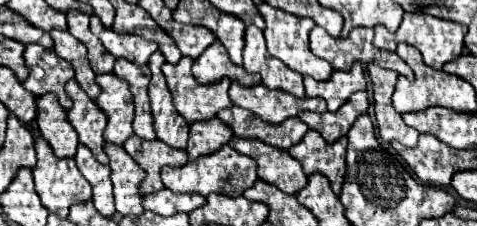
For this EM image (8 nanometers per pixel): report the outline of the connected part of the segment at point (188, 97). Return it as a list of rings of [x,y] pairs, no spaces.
[[[182,58],[178,64],[166,62],[162,66],[166,84],[172,92],[174,108],[188,124],[216,118],[220,110],[232,106],[232,100],[228,96],[228,88],[230,88],[228,78],[202,86],[194,80],[190,68],[192,68],[190,58]]]

